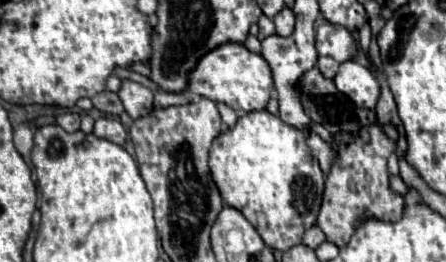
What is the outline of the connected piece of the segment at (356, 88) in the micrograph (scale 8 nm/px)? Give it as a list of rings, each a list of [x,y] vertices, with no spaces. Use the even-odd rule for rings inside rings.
[[[349,59],[341,63],[339,73],[335,75],[333,81],[343,95],[347,95],[353,103],[357,103],[357,107],[375,109],[381,95],[381,87],[367,67]]]

